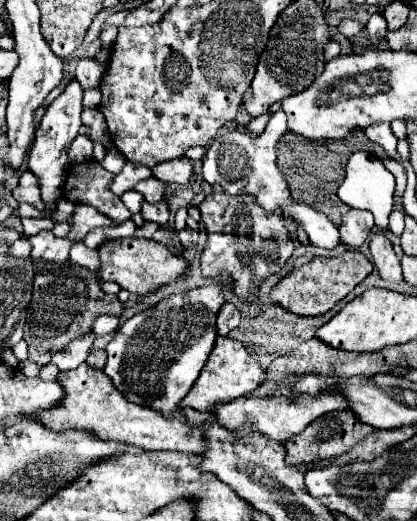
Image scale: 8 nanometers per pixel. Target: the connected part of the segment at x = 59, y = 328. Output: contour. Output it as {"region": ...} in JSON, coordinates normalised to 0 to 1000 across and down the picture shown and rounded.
{"region":[[[149,512],[144,520],[106,520],[82,536],[82,562],[67,589],[58,655],[67,658],[67,689],[110,701],[134,674],[149,674],[173,651],[187,651],[221,635],[221,620],[235,605],[264,601],[288,605],[293,582],[278,566],[259,566],[240,555],[240,536],[230,524],[201,512]]]}

